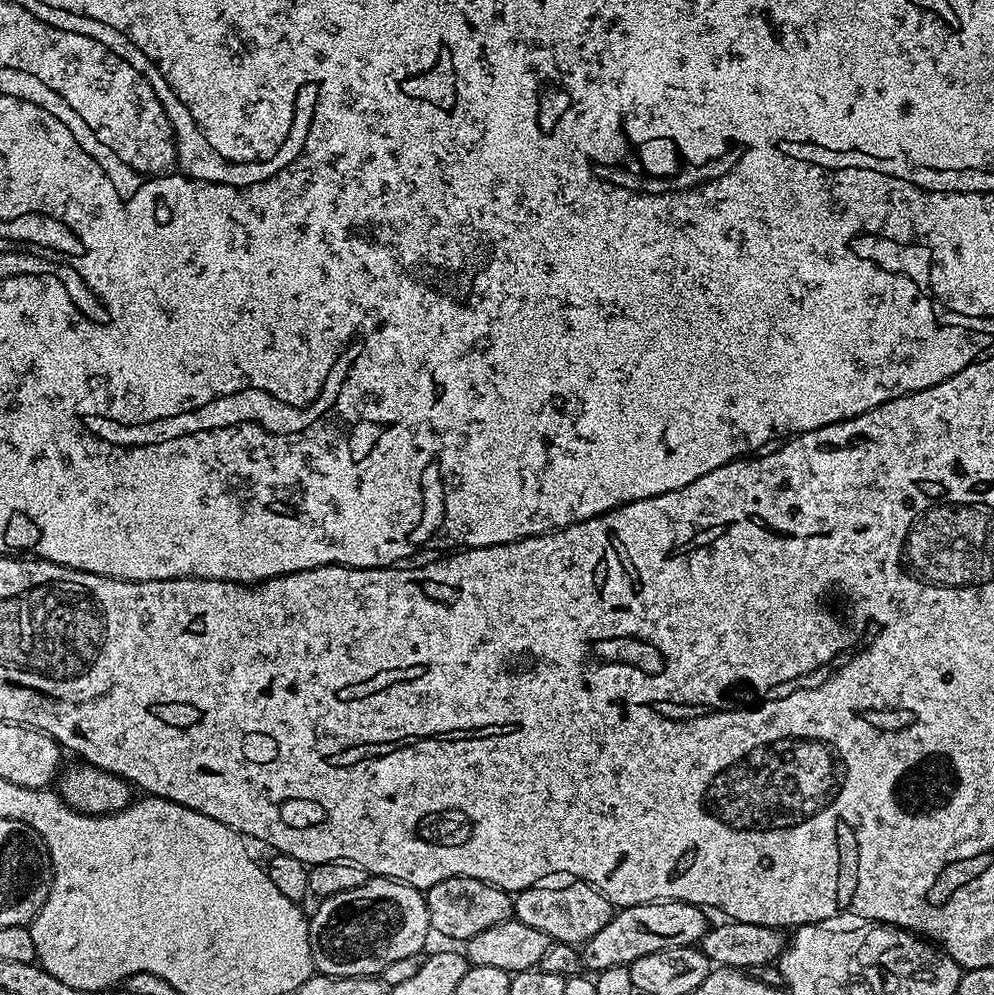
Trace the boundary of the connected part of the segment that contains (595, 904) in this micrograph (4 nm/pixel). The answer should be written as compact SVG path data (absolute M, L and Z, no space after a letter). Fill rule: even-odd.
M546 874L540 876L538 882L527 885L523 891L515 893L514 916L526 926L534 926L534 930L542 930L549 941L558 944L574 944L583 946L614 915L614 905L595 885L590 885L579 878L570 878L566 874Z

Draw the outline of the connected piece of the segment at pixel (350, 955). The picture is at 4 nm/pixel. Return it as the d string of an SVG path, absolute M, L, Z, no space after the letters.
M369 878L365 884L342 894L323 897L319 901L316 913L311 913L308 922L310 954L312 967L317 973L326 976L370 976L379 977L398 958L410 958L410 954L421 954L425 951L424 943L430 937L428 923L428 901L425 893L409 884L398 880Z

